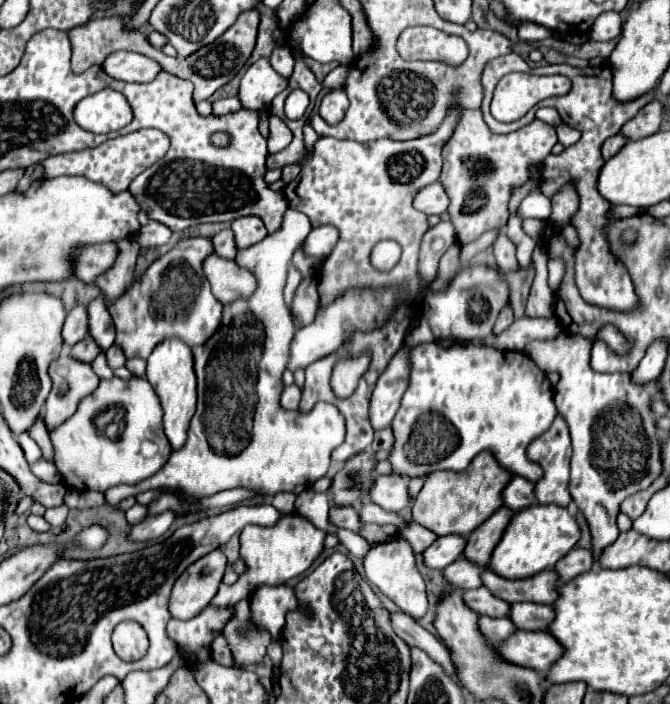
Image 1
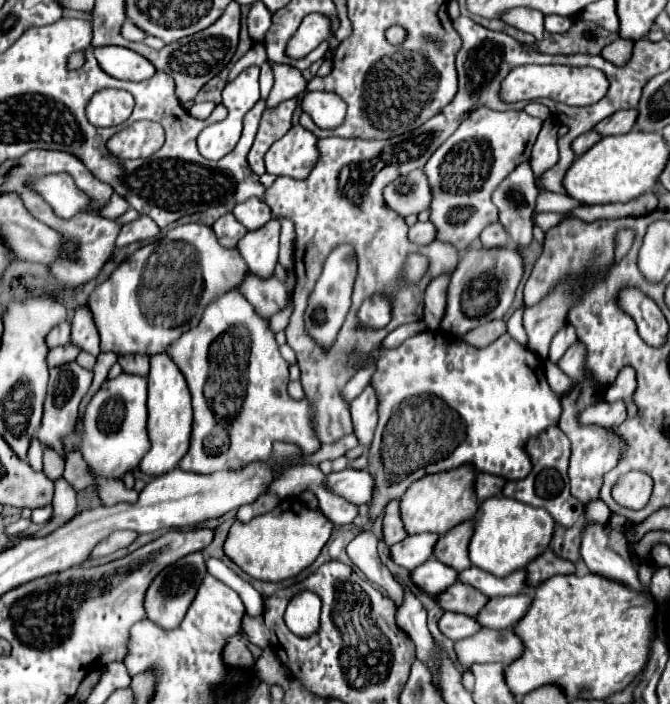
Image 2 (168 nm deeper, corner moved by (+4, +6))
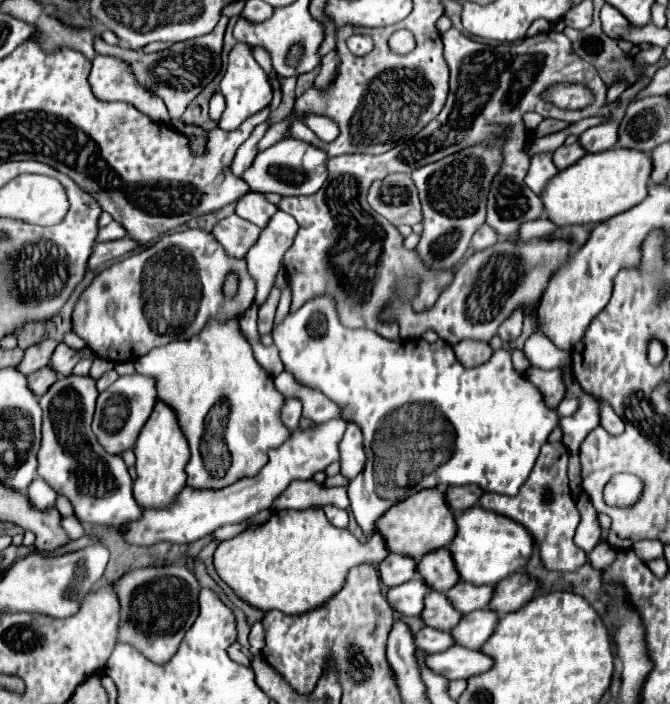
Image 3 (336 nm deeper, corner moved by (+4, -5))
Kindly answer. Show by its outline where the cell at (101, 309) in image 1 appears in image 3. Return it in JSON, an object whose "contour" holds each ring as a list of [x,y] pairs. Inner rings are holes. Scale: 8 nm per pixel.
{"contour":[[[57,344],[55,352],[53,352],[53,356],[51,356],[49,366],[55,370],[57,376],[67,376],[67,374],[71,374],[73,366],[75,366],[81,358],[91,358],[91,360],[93,360],[95,356],[93,356],[91,350],[75,352],[75,350],[71,350],[69,346],[65,346],[65,344]]]}

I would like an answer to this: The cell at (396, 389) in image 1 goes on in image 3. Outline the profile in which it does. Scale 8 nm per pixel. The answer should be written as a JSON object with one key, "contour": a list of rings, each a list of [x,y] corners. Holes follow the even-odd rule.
{"contour":[[[353,422],[347,424],[345,436],[339,442],[339,454],[341,454],[341,474],[347,480],[353,480],[365,464],[365,452],[363,452],[363,434],[359,430],[359,426],[355,426]]]}

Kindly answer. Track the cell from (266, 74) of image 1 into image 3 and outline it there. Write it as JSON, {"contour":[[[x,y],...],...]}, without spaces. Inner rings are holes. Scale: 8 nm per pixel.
{"contour":[[[241,42],[235,44],[235,48],[229,52],[227,72],[225,72],[225,76],[219,84],[219,90],[225,96],[225,112],[223,112],[221,122],[219,122],[219,128],[223,128],[223,130],[237,130],[243,120],[247,120],[255,112],[267,108],[271,98],[273,98],[273,90],[271,90],[267,74],[255,62],[255,58],[251,54],[251,48],[241,44]]]}

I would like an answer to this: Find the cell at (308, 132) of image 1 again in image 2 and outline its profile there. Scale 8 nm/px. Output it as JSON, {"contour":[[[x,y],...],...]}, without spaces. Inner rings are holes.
{"contour":[[[299,123],[291,131],[275,141],[265,155],[267,173],[289,175],[293,179],[305,179],[317,163],[317,137],[303,129]]]}

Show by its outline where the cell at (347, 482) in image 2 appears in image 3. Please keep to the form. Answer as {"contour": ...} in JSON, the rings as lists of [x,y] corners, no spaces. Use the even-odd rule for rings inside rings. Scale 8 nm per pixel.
{"contour":[[[295,480],[287,492],[279,494],[279,500],[271,506],[273,510],[283,510],[283,508],[295,508],[295,510],[305,510],[311,506],[325,506],[325,504],[335,504],[337,508],[349,508],[349,498],[347,498],[347,488],[323,488],[321,484],[313,480]]]}

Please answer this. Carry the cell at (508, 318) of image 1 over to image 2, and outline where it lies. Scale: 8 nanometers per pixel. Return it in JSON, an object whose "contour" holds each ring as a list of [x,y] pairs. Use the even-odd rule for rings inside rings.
{"contour":[[[499,319],[499,321],[487,321],[487,323],[475,327],[475,329],[469,331],[463,339],[465,339],[469,345],[485,347],[485,345],[493,343],[495,339],[499,339],[503,333],[507,333],[507,323],[505,323],[503,319]]]}

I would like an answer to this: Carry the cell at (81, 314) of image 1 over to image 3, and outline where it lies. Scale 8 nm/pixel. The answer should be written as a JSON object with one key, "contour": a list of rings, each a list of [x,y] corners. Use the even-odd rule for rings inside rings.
{"contour":[[[43,340],[39,344],[33,344],[31,348],[25,350],[25,358],[19,362],[19,372],[29,376],[35,370],[41,370],[49,364],[49,358],[55,350],[57,342],[55,340]]]}

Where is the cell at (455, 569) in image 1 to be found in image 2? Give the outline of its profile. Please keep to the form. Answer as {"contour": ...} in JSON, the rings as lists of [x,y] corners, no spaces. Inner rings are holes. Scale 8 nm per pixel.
{"contour":[[[431,557],[429,561],[425,561],[413,571],[411,579],[423,591],[437,595],[437,593],[443,593],[447,587],[455,585],[459,579],[459,573],[455,573],[455,569],[443,565],[441,561],[435,561],[435,557]]]}

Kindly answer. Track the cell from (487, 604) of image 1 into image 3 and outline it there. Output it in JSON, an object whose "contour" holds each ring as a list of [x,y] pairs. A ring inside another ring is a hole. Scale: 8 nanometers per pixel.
{"contour":[[[427,592],[427,600],[423,602],[425,606],[421,620],[425,622],[425,626],[449,632],[461,620],[461,612],[457,612],[441,592]]]}

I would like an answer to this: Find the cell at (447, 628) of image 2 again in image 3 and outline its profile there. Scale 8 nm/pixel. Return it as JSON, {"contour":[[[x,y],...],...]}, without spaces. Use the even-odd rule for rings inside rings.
{"contour":[[[423,626],[417,634],[413,634],[415,646],[423,654],[433,654],[433,652],[443,652],[453,646],[453,638],[449,632],[441,632],[429,626]]]}

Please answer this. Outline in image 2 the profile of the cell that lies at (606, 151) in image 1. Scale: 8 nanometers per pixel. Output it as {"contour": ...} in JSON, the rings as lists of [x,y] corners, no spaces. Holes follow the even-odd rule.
{"contour":[[[587,131],[587,133],[583,133],[583,135],[579,135],[575,141],[573,141],[573,151],[577,153],[577,155],[583,155],[587,149],[591,149],[591,145],[595,145],[595,143],[599,143],[601,141],[601,135],[597,133],[597,131]]]}

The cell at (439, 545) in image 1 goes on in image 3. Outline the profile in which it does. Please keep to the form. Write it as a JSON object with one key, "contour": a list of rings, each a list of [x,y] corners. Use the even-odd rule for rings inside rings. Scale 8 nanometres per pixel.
{"contour":[[[389,554],[381,564],[379,564],[379,572],[381,572],[381,582],[385,586],[399,586],[405,584],[407,580],[411,580],[415,576],[415,566],[417,562],[413,558],[407,556],[399,556],[399,554]]]}

